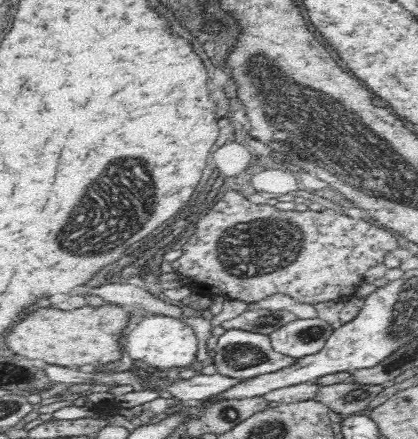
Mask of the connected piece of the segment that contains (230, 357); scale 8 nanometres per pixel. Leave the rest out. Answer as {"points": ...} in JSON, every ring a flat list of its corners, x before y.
{"points":[[228,329,218,338,213,364,218,374,236,380,251,379,292,365,296,359,277,353,269,336,242,329]]}

